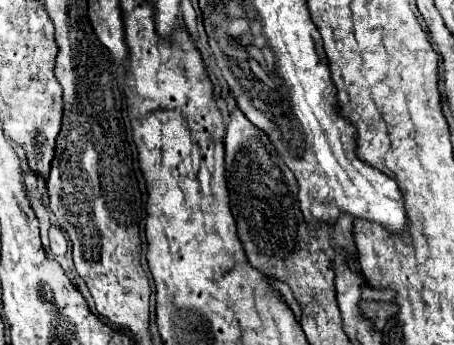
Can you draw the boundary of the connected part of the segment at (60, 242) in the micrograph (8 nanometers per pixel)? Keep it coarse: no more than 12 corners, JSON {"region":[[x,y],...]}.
{"region":[[57,226],[49,230],[53,256],[67,252],[65,232]]}

